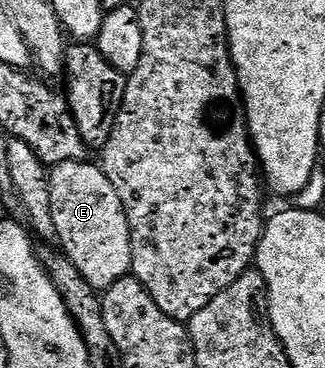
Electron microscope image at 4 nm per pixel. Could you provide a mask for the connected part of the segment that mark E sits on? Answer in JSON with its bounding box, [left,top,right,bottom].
[48,160,132,291]

